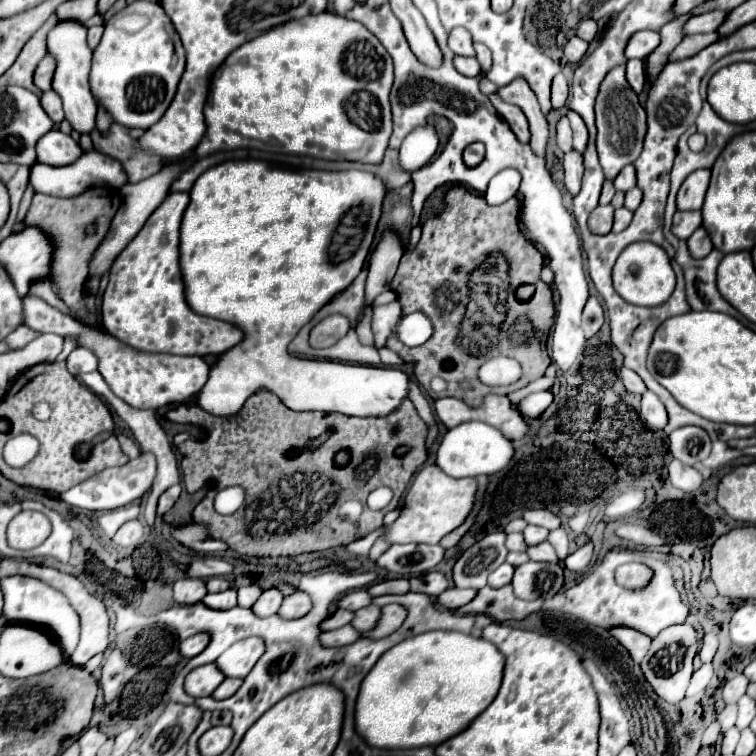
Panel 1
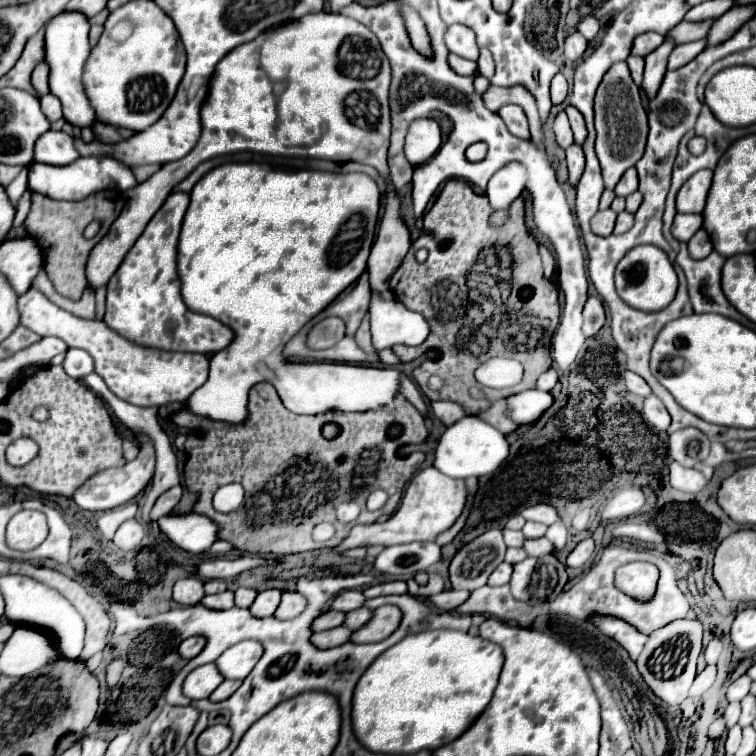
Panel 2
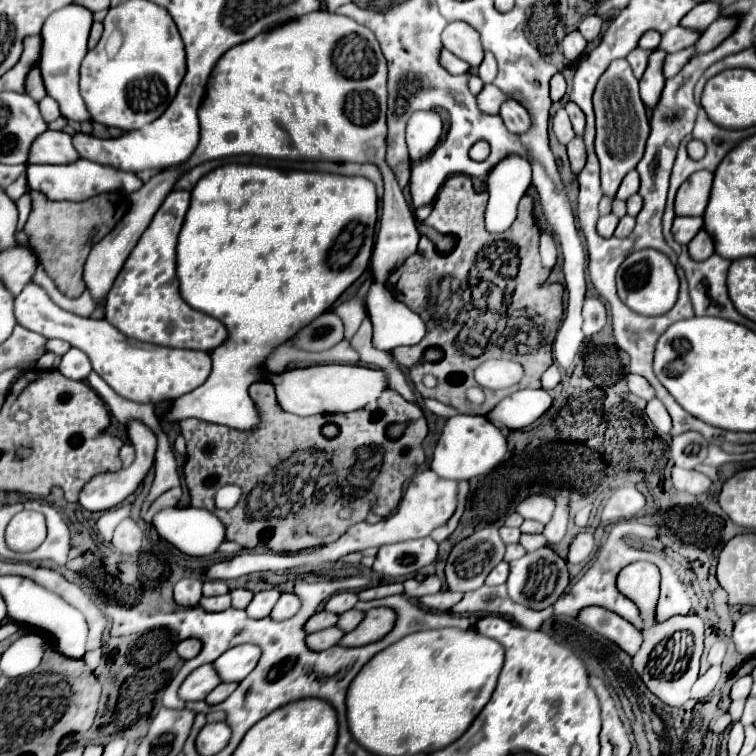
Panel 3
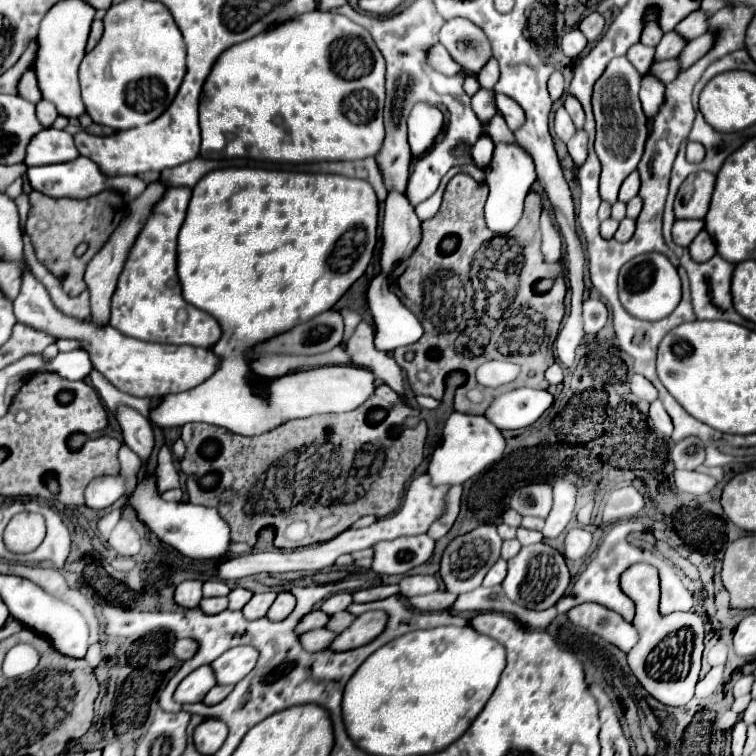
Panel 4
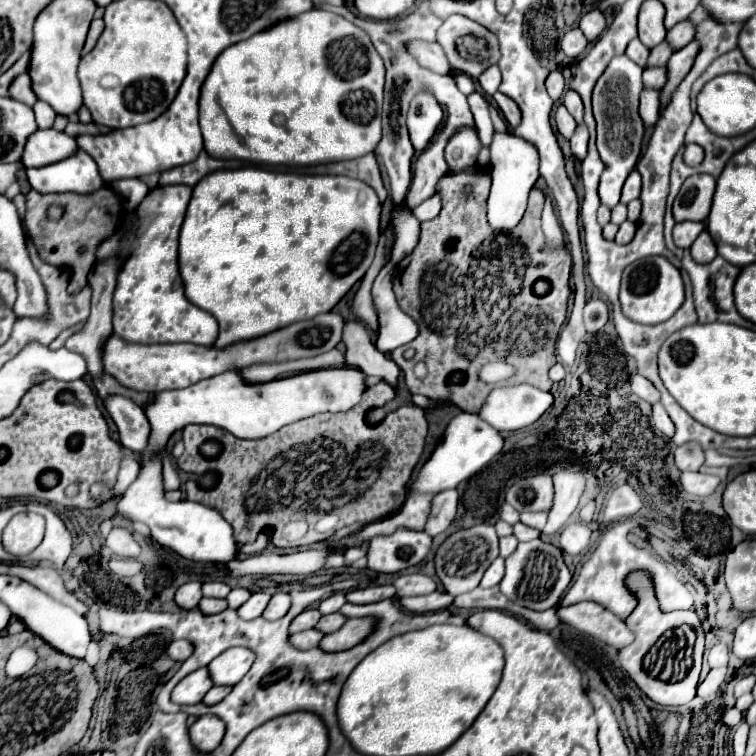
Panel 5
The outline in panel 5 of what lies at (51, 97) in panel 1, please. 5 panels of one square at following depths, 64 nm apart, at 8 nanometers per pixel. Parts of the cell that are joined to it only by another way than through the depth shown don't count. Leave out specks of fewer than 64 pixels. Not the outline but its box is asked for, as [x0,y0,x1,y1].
[34,102,56,128]

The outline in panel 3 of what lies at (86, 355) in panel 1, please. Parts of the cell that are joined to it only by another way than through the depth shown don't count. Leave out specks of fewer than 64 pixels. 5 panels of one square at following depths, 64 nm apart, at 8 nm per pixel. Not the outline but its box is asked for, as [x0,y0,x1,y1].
[56,348,92,380]

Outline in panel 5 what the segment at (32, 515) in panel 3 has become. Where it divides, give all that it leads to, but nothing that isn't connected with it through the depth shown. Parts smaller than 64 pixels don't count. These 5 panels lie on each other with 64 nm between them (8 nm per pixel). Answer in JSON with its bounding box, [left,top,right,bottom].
[2,512,44,556]

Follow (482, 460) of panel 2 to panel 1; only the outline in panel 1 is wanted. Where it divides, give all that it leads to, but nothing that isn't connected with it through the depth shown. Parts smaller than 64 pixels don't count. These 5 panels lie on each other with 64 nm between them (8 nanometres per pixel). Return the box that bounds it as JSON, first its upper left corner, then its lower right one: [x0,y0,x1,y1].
[436,422,514,478]

